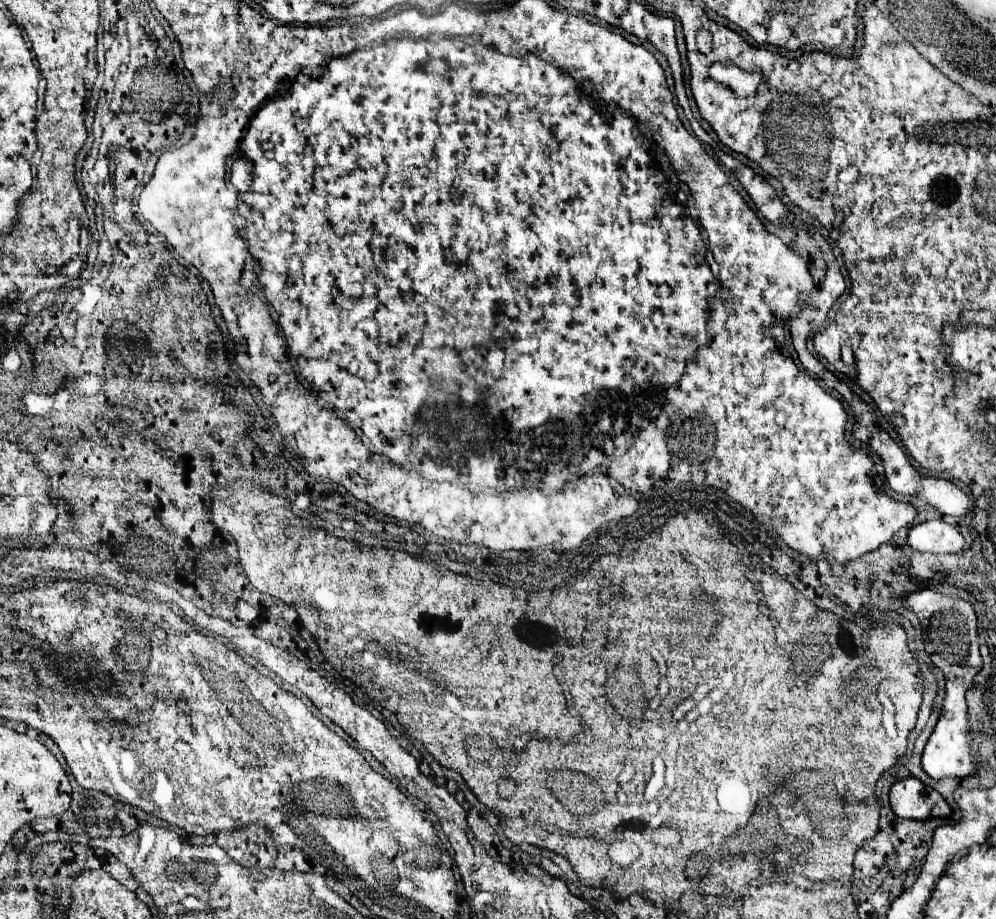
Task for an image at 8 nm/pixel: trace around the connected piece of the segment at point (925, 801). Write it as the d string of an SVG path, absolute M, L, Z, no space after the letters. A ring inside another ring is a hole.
M906 778L890 788L890 806L896 816L908 820L948 818L952 808L934 790L924 786L918 778Z

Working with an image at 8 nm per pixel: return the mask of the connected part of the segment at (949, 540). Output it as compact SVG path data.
M926 520L910 528L908 544L920 552L962 554L968 546L964 536L944 520Z

